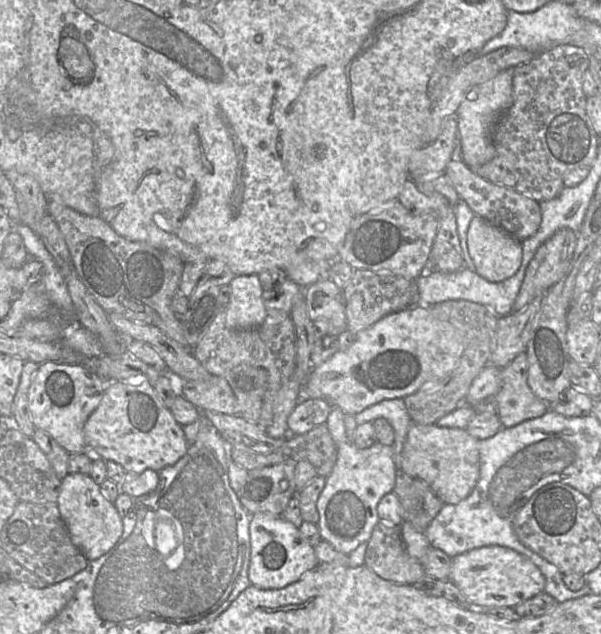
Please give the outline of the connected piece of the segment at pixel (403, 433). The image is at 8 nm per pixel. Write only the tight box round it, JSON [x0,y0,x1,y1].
[355,398,414,469]

